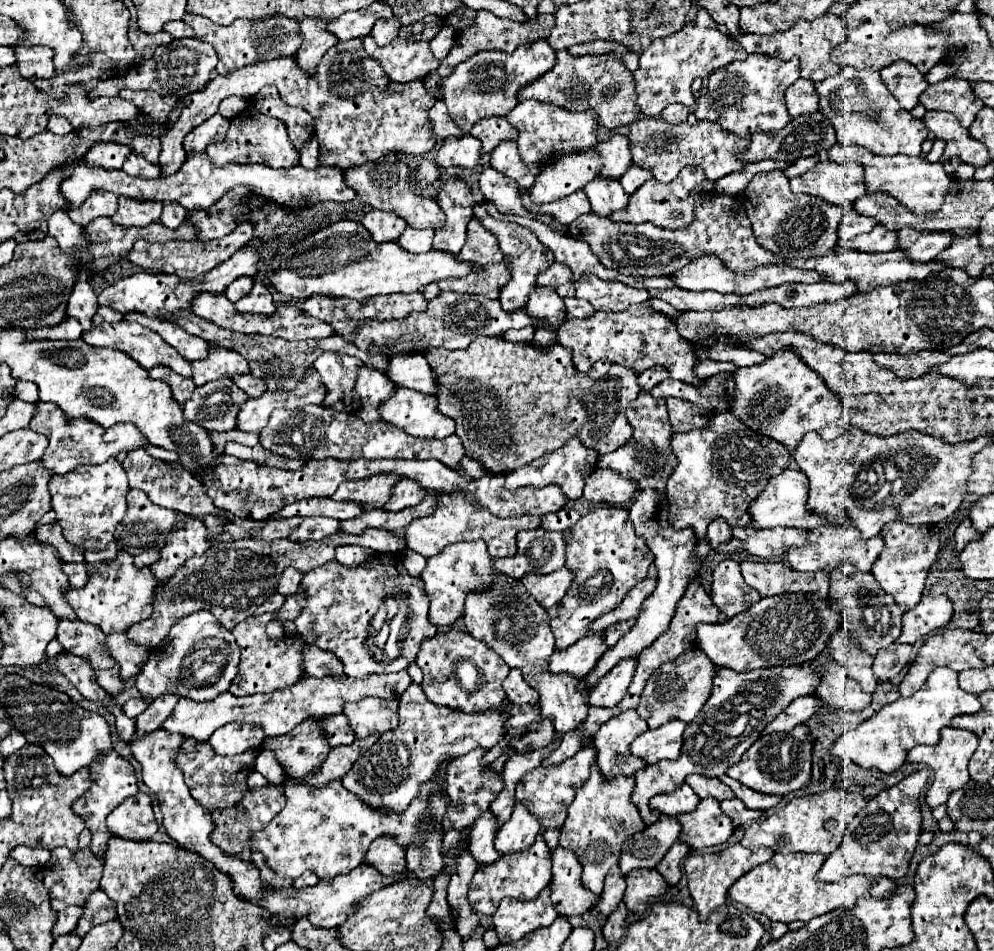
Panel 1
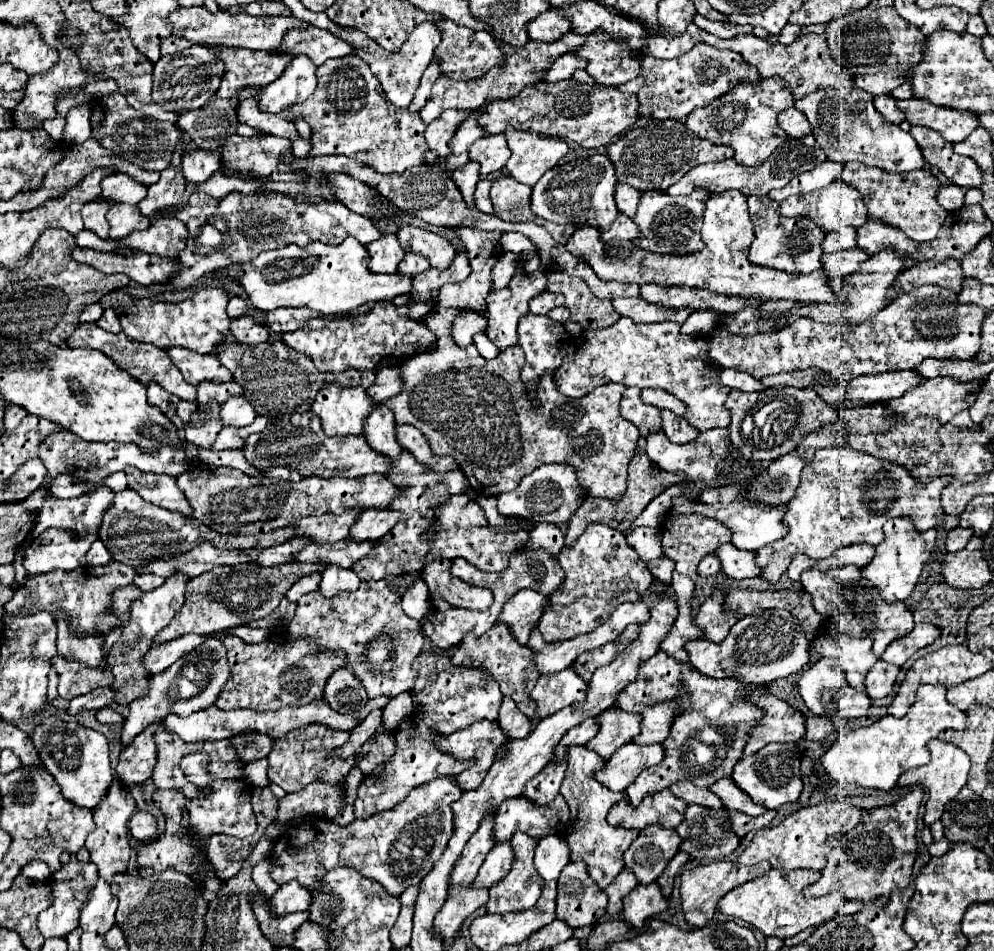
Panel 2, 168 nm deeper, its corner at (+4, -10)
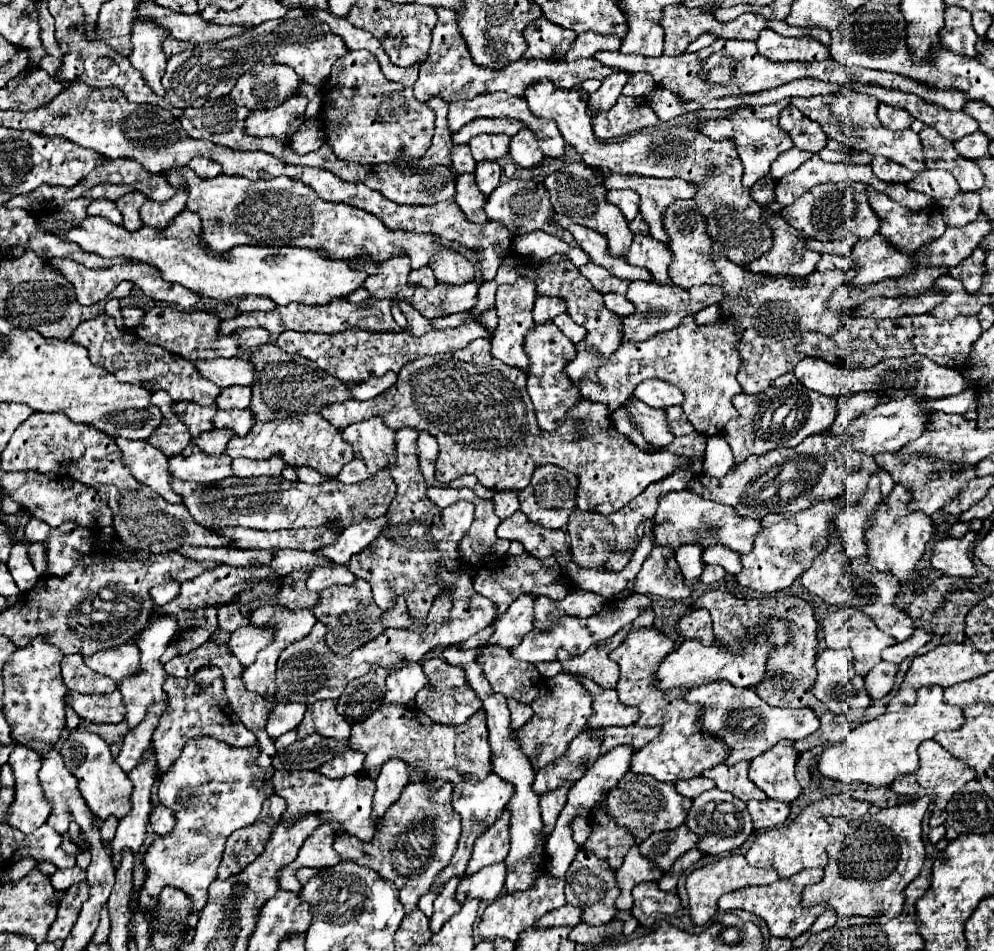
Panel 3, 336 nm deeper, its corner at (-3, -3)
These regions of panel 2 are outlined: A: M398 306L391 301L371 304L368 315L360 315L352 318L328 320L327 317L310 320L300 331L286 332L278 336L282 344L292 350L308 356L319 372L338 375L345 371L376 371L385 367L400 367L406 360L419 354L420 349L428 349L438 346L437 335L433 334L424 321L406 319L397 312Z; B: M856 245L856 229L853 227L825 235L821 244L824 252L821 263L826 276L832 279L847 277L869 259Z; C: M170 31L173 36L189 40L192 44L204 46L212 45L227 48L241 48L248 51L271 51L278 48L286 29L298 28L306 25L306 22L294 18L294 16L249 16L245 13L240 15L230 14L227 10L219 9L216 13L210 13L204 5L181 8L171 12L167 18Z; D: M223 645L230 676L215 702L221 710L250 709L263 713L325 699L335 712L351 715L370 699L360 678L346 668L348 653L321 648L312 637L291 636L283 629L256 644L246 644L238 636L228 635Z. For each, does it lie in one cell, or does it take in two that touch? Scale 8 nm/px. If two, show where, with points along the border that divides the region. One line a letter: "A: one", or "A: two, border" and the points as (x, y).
A: one
B: two, border (855, 247), (839, 251), (824, 253)
C: one
D: two, border (345, 667), (341, 667), (327, 680), (323, 689), (324, 698)

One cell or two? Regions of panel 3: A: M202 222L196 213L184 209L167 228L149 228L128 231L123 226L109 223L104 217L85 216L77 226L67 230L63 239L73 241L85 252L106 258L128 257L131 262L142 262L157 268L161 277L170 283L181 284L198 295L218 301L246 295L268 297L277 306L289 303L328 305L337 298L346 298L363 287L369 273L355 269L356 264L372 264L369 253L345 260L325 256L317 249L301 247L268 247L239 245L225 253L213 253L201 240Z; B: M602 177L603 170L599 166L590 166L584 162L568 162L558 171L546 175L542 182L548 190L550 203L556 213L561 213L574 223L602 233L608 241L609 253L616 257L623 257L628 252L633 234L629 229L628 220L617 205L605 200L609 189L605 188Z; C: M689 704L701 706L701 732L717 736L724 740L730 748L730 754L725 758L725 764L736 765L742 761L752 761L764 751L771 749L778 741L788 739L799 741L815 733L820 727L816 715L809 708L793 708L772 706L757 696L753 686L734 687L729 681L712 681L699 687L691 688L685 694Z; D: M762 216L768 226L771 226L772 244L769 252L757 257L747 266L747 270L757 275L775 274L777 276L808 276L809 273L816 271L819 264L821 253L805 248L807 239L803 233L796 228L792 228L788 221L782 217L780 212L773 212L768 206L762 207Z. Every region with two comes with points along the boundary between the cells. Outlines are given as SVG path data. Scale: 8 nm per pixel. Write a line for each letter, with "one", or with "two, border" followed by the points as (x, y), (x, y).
A: one
B: one
C: one
D: one

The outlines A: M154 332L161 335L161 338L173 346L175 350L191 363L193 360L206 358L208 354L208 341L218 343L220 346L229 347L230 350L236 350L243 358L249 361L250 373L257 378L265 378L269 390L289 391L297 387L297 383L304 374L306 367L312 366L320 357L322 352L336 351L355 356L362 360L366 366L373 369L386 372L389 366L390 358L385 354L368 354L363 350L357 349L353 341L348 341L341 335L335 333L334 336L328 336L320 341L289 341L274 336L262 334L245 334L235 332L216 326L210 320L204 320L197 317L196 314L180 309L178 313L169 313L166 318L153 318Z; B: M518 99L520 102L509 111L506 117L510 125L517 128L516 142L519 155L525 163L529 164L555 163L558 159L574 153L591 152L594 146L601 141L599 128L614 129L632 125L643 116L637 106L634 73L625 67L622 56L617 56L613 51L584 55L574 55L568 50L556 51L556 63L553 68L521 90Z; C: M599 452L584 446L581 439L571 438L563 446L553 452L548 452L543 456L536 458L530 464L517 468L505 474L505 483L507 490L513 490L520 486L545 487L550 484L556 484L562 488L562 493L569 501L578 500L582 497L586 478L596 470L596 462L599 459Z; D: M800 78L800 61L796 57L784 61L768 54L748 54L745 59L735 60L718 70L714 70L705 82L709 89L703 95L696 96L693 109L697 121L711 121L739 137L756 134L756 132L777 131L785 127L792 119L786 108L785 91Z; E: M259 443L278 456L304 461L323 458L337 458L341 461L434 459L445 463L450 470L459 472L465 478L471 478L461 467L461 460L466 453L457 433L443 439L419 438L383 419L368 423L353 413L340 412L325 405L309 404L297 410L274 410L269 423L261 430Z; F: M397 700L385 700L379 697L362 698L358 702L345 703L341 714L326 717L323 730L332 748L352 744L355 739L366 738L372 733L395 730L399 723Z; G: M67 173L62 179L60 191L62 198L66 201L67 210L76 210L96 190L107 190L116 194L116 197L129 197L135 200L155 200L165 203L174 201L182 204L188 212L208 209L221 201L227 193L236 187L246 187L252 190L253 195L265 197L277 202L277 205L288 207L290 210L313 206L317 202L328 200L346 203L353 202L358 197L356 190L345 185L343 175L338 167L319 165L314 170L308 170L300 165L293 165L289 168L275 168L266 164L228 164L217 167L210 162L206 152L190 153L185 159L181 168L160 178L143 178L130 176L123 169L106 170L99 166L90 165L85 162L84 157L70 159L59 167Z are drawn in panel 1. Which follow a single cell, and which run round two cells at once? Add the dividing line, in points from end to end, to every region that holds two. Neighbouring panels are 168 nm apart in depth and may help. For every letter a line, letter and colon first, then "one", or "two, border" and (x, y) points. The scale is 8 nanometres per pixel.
A: two, border (165, 318), (186, 330), (207, 341)
B: two, border (520, 101), (534, 98), (567, 109), (590, 108), (601, 126)
C: one
D: one
E: one
F: two, border (341, 713), (346, 717), (356, 738)
G: one

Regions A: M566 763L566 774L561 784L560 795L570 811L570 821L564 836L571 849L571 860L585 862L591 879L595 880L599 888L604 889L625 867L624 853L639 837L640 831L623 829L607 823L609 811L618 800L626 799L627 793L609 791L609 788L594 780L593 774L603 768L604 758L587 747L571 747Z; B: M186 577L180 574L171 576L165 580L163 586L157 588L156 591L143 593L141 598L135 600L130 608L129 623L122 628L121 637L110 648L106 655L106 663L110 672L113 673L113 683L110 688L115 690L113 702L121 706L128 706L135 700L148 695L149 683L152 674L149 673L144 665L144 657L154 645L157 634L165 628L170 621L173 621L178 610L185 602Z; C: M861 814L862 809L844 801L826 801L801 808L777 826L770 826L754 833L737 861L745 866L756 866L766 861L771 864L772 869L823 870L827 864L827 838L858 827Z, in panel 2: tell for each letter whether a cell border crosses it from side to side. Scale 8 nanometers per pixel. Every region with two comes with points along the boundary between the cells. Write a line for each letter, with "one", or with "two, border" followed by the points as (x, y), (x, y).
A: one
B: one
C: one

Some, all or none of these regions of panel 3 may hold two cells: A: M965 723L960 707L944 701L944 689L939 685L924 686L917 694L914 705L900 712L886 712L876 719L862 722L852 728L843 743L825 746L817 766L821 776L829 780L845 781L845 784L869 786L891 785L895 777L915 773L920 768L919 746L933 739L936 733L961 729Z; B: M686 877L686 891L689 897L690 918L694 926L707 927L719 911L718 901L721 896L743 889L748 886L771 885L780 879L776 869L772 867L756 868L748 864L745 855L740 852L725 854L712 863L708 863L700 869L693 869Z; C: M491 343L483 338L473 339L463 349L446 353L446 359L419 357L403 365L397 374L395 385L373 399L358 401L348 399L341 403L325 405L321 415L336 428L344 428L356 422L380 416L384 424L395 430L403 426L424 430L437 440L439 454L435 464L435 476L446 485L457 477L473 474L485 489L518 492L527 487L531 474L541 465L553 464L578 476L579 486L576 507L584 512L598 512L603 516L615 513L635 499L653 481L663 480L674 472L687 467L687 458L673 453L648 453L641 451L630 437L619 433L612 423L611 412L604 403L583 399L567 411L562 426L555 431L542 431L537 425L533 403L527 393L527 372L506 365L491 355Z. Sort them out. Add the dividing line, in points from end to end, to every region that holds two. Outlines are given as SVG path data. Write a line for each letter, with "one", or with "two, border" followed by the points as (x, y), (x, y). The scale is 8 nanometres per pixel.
A: one
B: one
C: one

